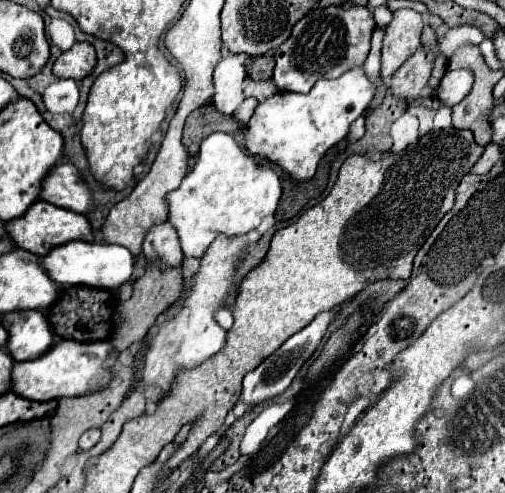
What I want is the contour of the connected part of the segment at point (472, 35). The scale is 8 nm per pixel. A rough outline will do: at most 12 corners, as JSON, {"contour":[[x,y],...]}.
{"contour":[[455,27],[439,39],[439,53],[451,57],[459,47],[479,45],[475,27]]}

